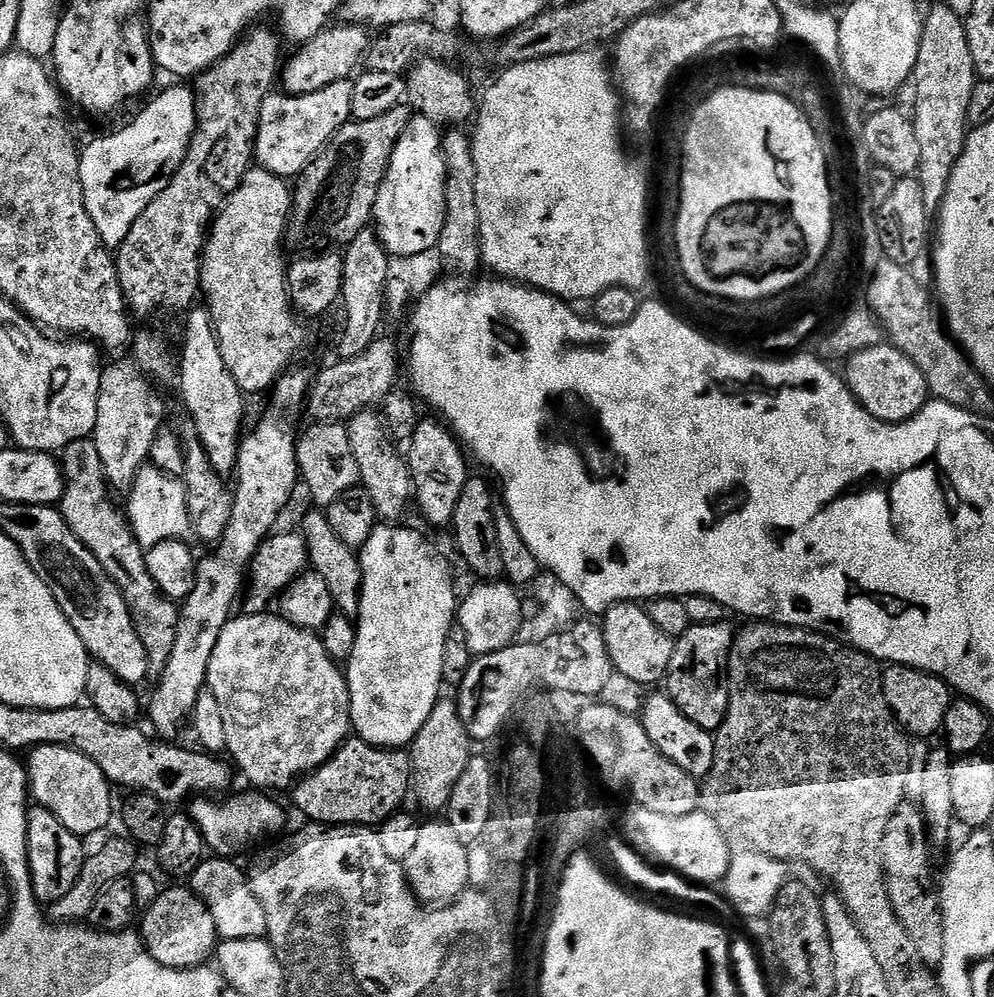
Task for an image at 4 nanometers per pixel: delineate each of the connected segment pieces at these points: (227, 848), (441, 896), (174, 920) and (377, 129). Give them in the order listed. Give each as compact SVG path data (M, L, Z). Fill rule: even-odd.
M252 792L246 793L245 796L229 795L225 804L219 804L219 799L216 798L196 798L191 801L192 821L199 826L201 834L204 835L205 845L211 851L213 848L217 857L236 858L239 852L254 847L259 840L274 835L283 826L284 812L268 797L271 795Z
M432 818L429 824L420 824L418 839L414 850L402 863L404 877L408 879L408 887L416 899L424 906L443 906L457 900L469 887L469 863L467 854L469 845L463 844L454 835L454 829L448 825L447 819Z
M184 888L161 891L143 913L144 946L157 962L167 968L199 968L207 961L204 960L207 956L209 959L213 955L218 943L214 920L210 918L208 908L195 892Z
M403 103L382 114L382 118L352 120L344 124L332 141L308 162L306 170L295 177L287 239L300 248L316 239L324 244L346 246L360 231L369 227L376 191L394 154L394 146L398 146L413 115L411 107Z

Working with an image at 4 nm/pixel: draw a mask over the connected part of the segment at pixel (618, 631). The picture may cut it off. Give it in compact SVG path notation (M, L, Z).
M636 602L616 604L602 616L606 650L612 659L612 667L636 684L660 684L670 666L673 637L662 634L654 622L650 622L647 607Z

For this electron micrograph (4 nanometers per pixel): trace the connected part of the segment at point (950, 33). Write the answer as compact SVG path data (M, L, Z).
M937 2L929 12L927 9L918 58L912 71L911 83L916 84L916 113L911 113L910 119L918 138L922 202L929 214L935 213L944 200L950 174L970 131L970 94L976 88L978 77L964 26L962 17L943 2Z

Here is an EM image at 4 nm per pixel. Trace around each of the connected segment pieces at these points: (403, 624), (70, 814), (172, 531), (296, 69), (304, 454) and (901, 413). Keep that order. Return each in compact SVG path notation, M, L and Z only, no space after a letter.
M384 522L379 526L373 528L370 538L366 538L364 545L358 550L358 555L360 558L360 569L364 575L360 579L360 613L354 617L354 623L356 626L356 637L354 638L354 654L346 662L346 679L348 682L348 693L350 694L350 710L352 711L352 726L355 735L359 739L364 740L367 744L372 744L376 748L387 748L389 750L404 750L411 745L412 740L418 734L418 730L422 730L422 726L426 726L426 718L430 718L430 710L434 710L436 701L441 699L442 685L444 684L444 675L442 674L442 650L446 650L446 638L448 637L448 632L457 623L458 620L458 595L456 596L456 584L452 581L452 568L448 565L448 560L423 536L420 532L415 532L412 528L400 528L404 526L397 526L392 522Z
M42 746L27 753L26 767L31 799L39 807L48 808L75 836L89 838L111 822L113 785L86 754L73 748Z
M144 466L132 479L126 499L128 499L128 508L126 504L128 522L142 549L147 550L156 548L160 544L183 541L184 535L192 532L184 486L177 477L169 476L158 468Z
M341 23L340 28L336 27L329 26L325 28L314 39L307 40L304 44L299 45L293 51L296 53L289 60L287 57L282 68L283 91L287 95L314 94L314 90L322 90L334 82L349 79L361 67L370 47L370 36L364 33L367 31L358 24Z
M313 423L312 428L303 429L302 435L296 441L296 461L300 467L299 479L308 487L308 492L312 495L313 505L327 510L332 504L339 500L340 496L346 492L351 492L360 484L358 474L358 462L354 462L354 450L350 450L350 438L348 429L343 423L339 424L317 424Z
M887 342L878 343L861 352L853 352L846 361L846 367L849 392L870 415L884 424L901 424L914 418L914 414L918 414L918 410L922 410L930 399L922 370L918 370L918 366L914 366L914 362L910 362L902 350Z

